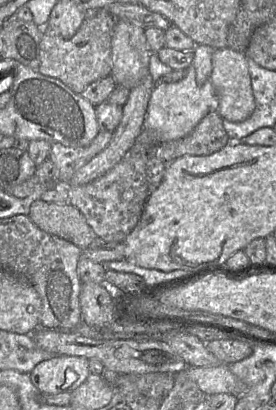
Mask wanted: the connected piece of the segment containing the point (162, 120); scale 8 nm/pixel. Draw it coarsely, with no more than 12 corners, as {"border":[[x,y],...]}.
{"border":[[193,65],[151,91],[144,129],[156,143],[182,139],[218,97]]}

